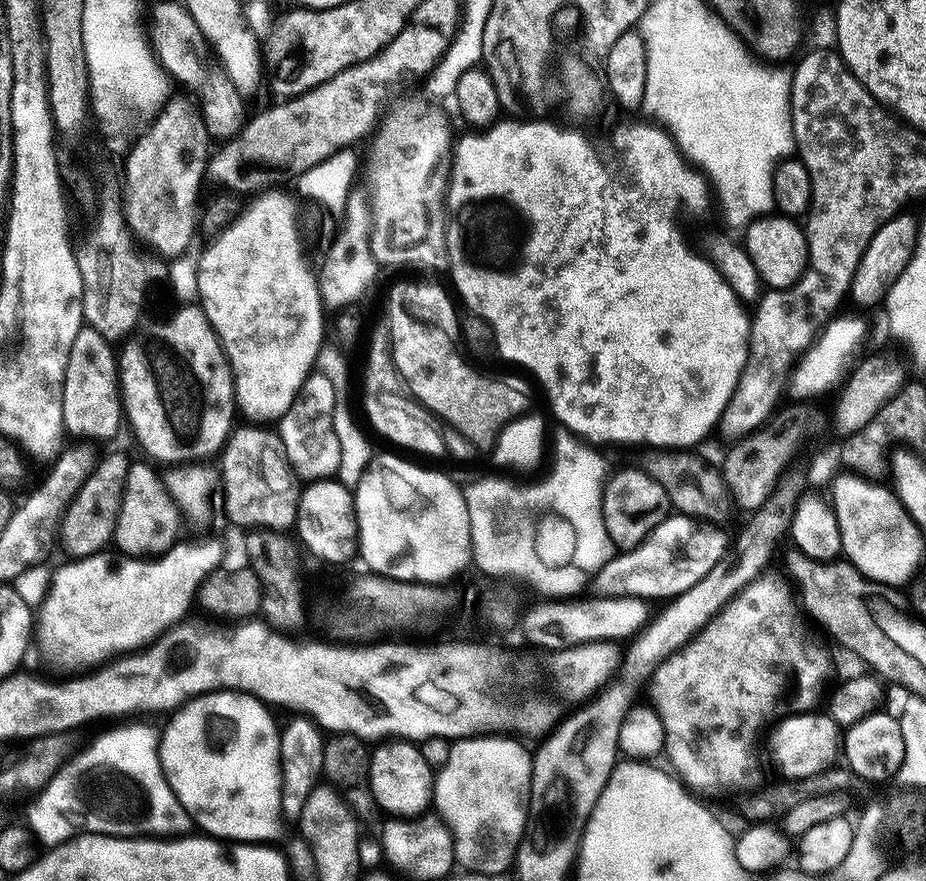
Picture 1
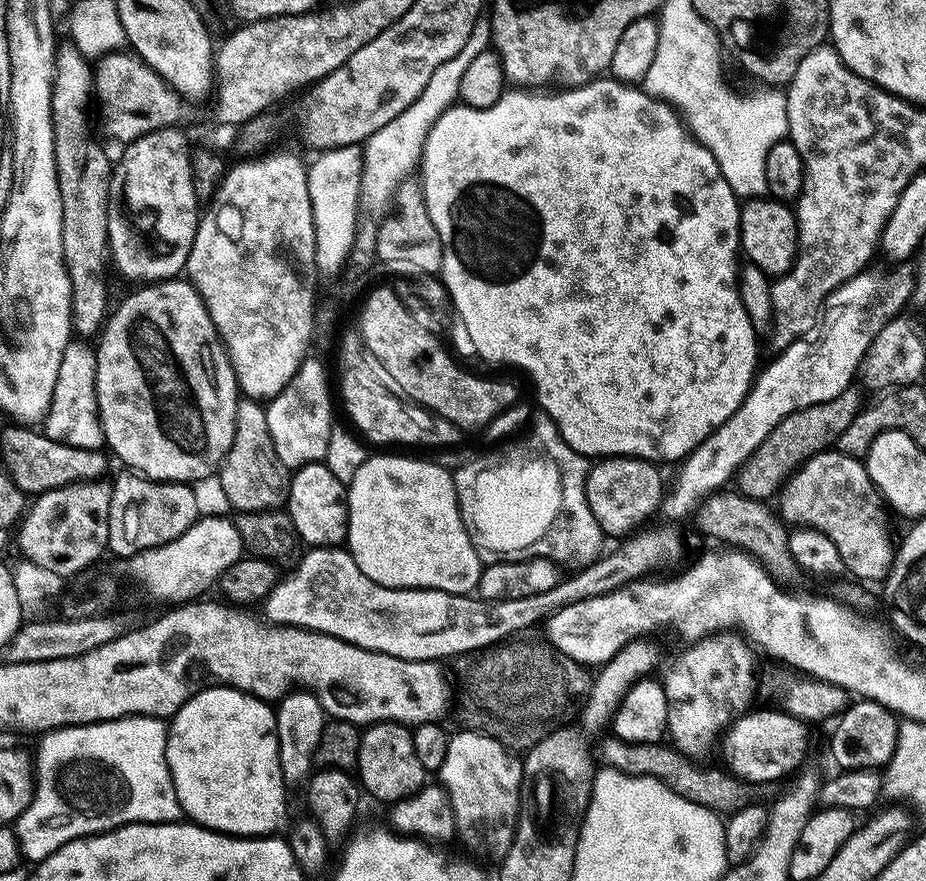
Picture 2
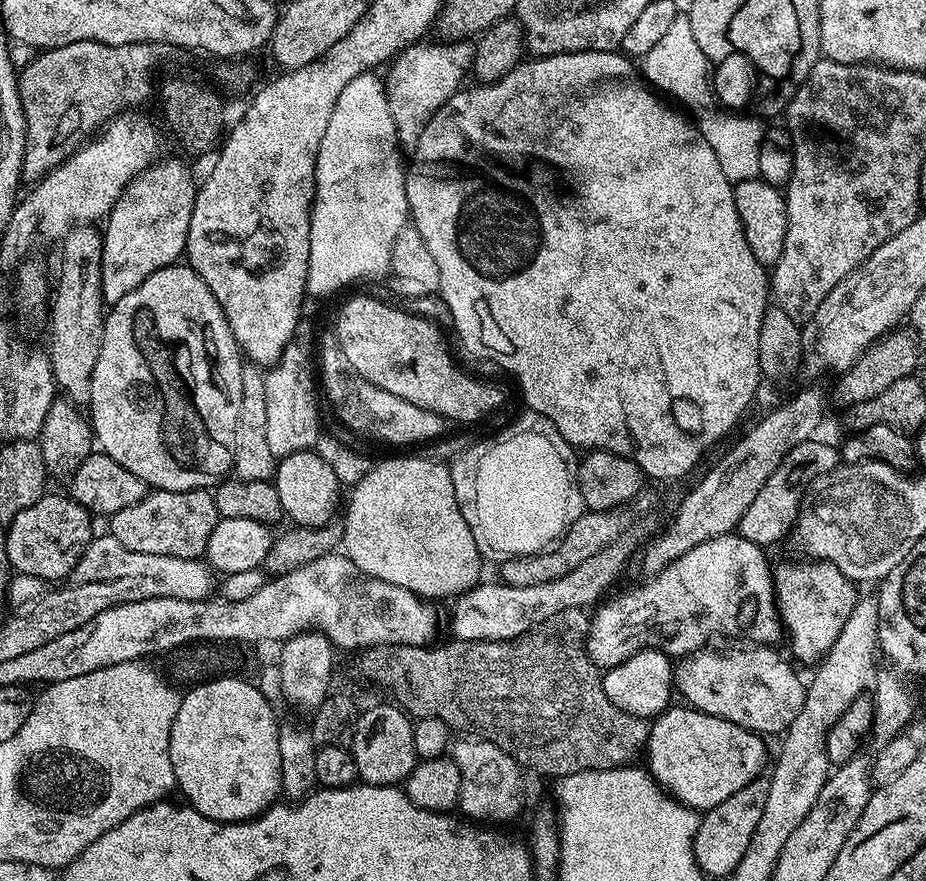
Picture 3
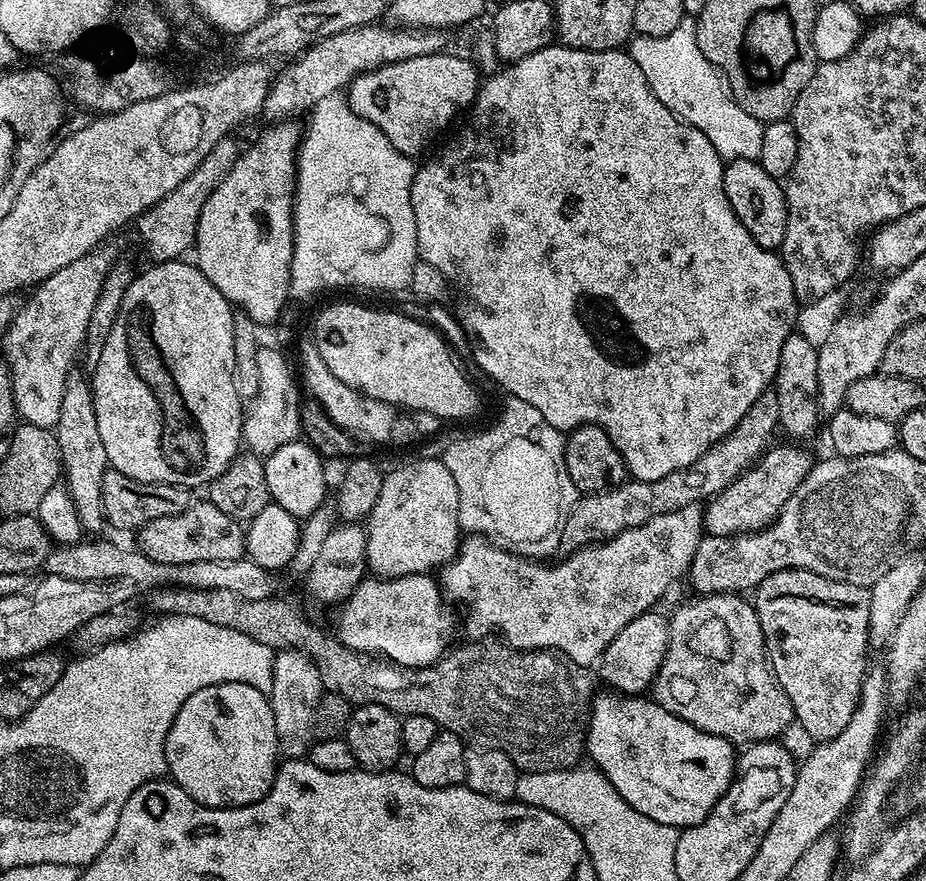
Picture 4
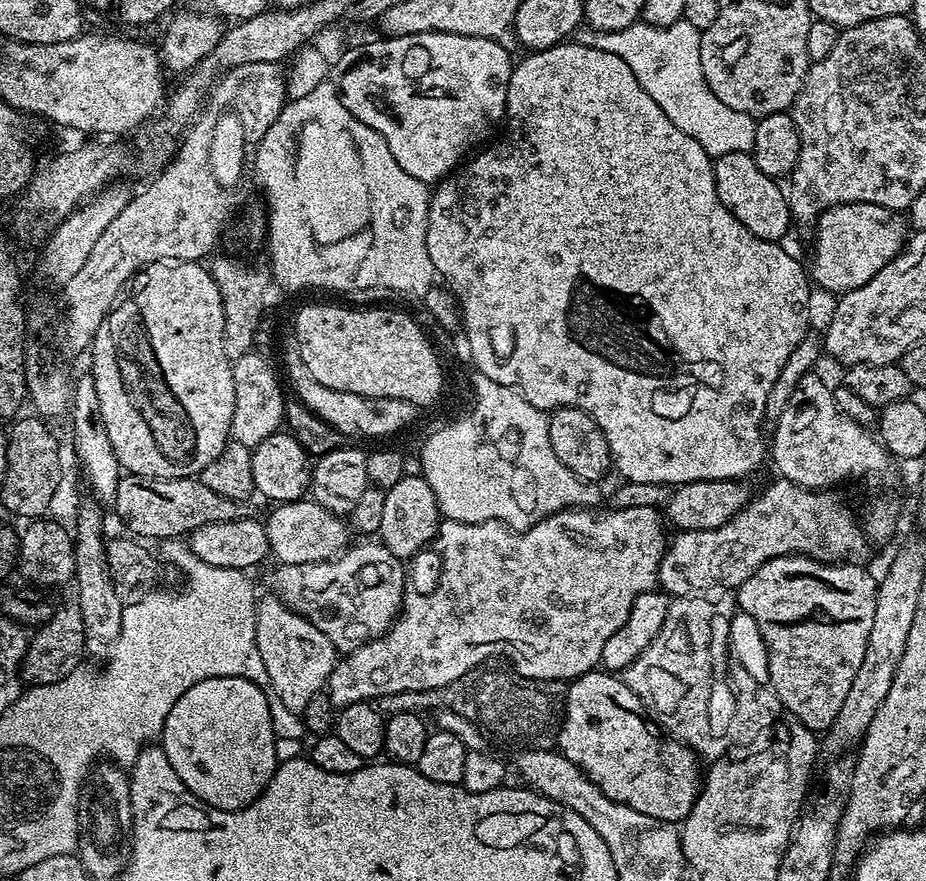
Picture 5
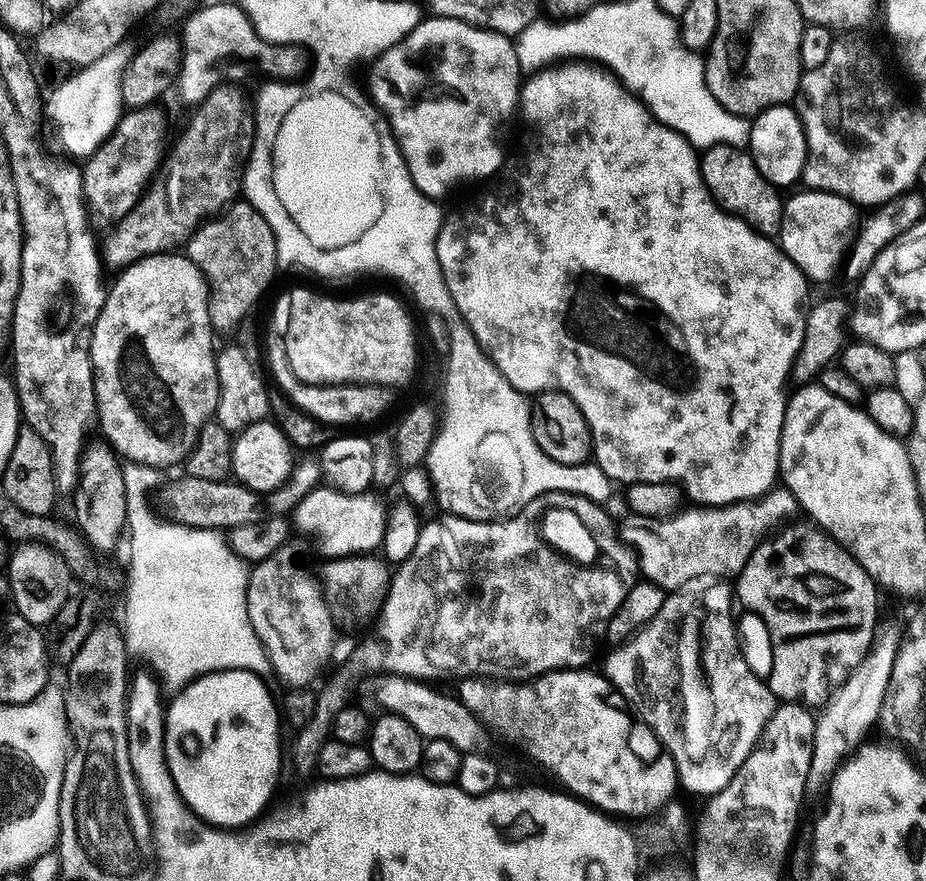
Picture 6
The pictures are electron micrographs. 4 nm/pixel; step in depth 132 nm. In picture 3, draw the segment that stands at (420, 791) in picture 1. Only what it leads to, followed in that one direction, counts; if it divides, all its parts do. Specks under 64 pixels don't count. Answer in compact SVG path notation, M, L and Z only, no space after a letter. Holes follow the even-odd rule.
M395 703L376 704L359 713L352 735L350 751L358 766L358 777L374 786L400 786L418 763L414 750L413 721L407 712Z

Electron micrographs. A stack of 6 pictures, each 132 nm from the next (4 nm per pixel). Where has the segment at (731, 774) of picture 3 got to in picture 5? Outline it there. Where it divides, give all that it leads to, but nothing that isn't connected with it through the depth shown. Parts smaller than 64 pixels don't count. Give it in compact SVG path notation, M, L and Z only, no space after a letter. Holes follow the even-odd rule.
M593 670L577 676L567 688L558 733L559 751L587 774L599 786L602 794L606 794L606 798L614 798L641 814L650 814L650 818L669 822L683 821L690 814L702 784L702 764L697 754L677 739L663 740L660 737L661 725L655 719L652 721L644 717L645 701L632 692L619 675L607 670Z

